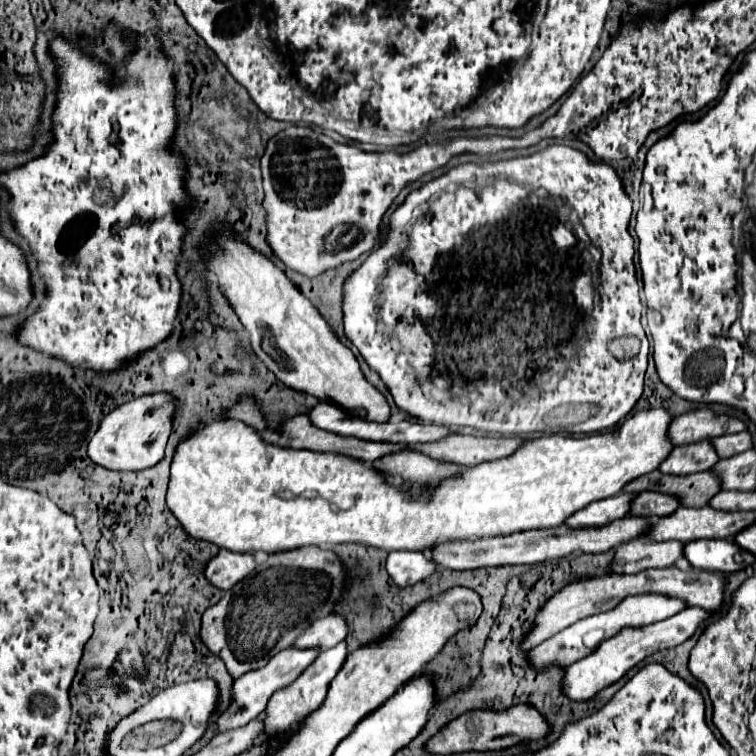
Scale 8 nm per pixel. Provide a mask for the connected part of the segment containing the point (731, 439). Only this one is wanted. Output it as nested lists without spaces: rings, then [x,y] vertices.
[[[742,431],[742,433],[734,433],[734,435],[716,437],[716,439],[712,439],[712,443],[714,443],[720,459],[728,459],[746,449],[752,449],[752,435],[748,431]]]

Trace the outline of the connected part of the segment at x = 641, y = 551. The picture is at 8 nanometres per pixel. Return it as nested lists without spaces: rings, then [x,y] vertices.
[[[642,537],[616,547],[614,559],[608,569],[610,573],[640,573],[646,569],[664,569],[672,567],[682,555],[684,543],[678,543],[674,539],[658,543]]]

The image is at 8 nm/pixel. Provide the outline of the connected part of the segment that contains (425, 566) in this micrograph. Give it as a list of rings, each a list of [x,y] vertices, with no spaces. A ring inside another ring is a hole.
[[[394,551],[388,555],[386,569],[396,587],[410,587],[432,575],[436,565],[422,551]]]

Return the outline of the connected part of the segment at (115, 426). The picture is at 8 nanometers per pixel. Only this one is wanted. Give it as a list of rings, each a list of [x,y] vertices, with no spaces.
[[[154,393],[124,403],[102,417],[98,431],[88,443],[88,457],[112,471],[142,471],[154,467],[162,457],[170,435],[174,405],[170,395]]]

